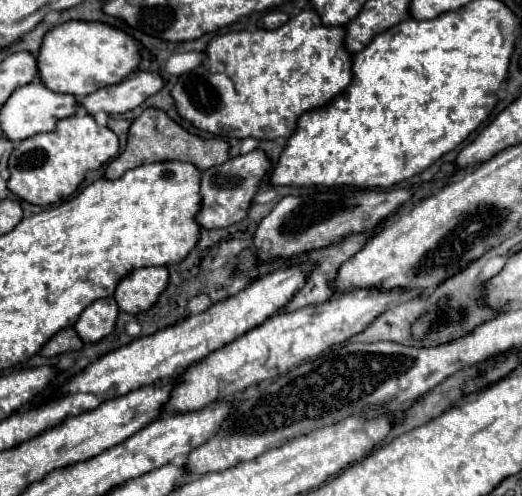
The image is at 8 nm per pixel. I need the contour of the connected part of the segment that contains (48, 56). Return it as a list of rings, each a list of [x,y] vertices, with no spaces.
[[[63,22],[45,34],[41,52],[37,56],[39,78],[53,92],[87,96],[99,88],[127,78],[141,62],[139,52],[141,44],[121,28],[109,26],[105,22]]]

